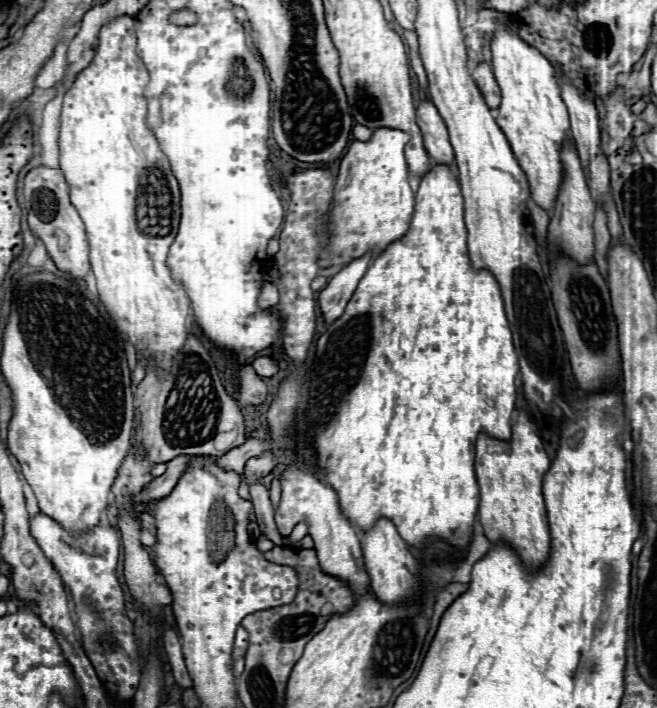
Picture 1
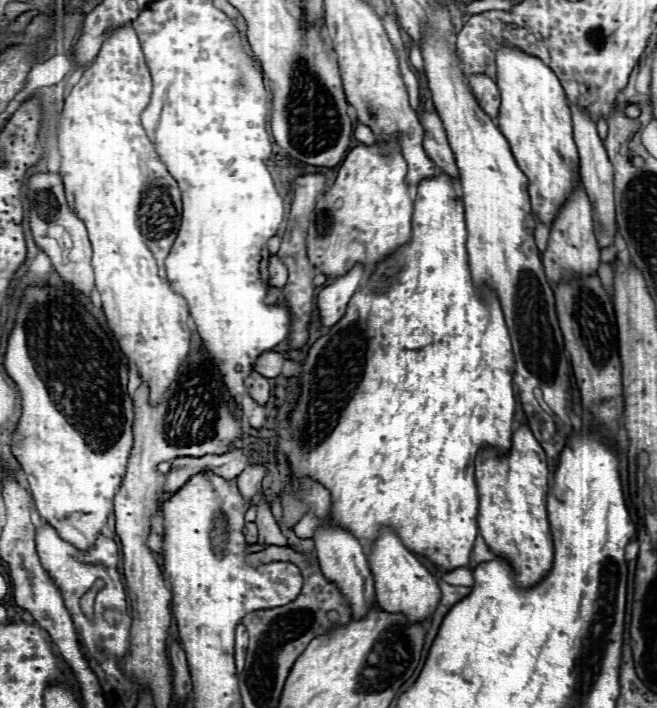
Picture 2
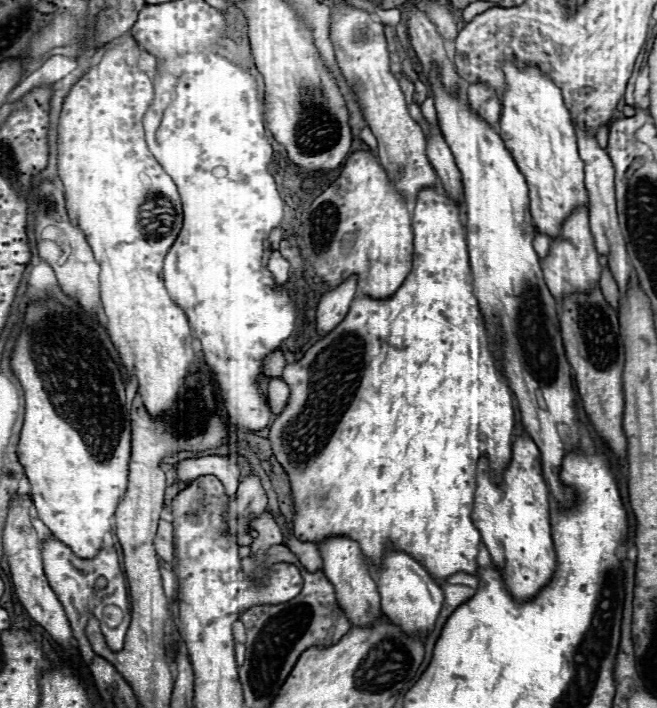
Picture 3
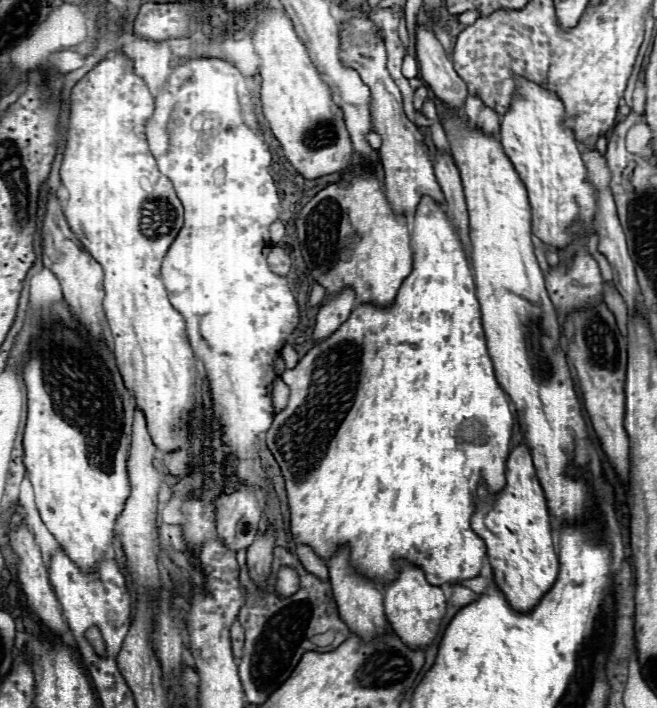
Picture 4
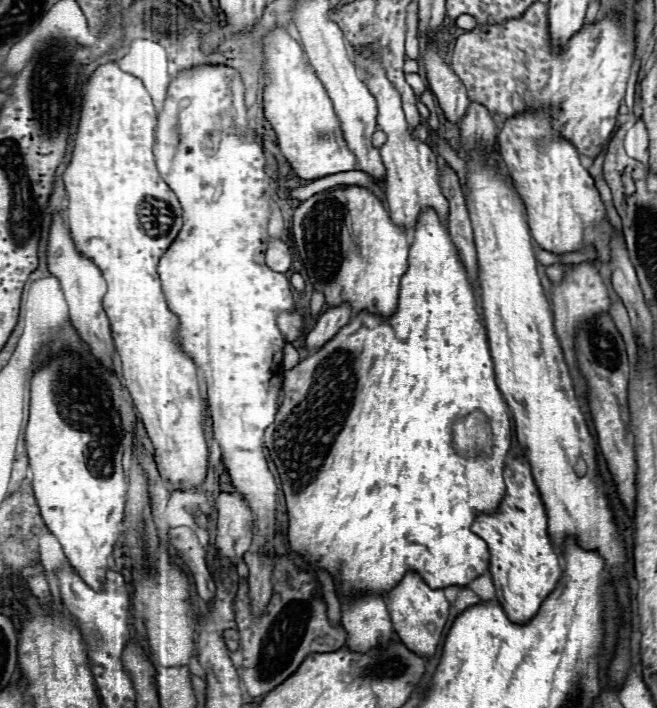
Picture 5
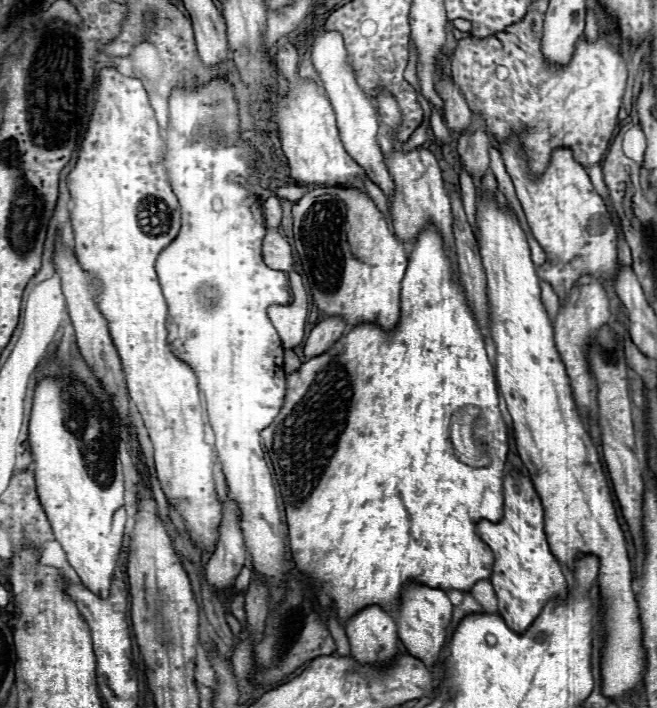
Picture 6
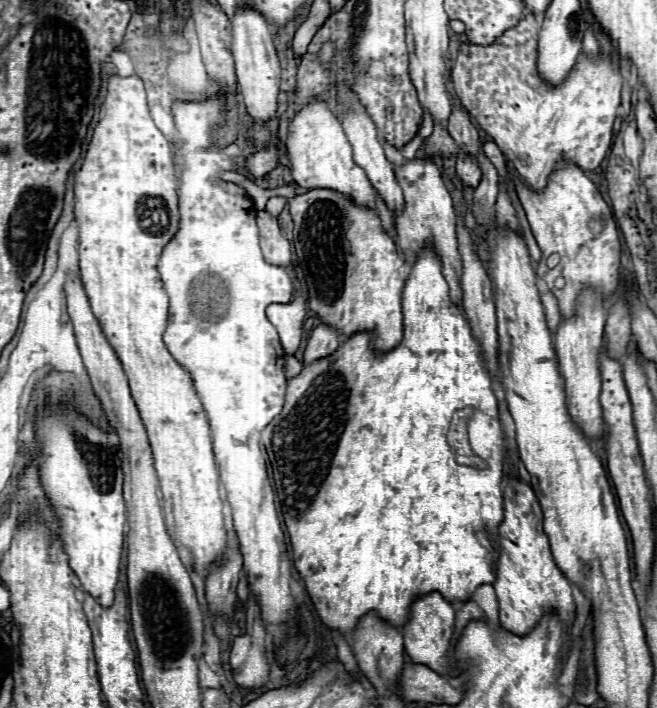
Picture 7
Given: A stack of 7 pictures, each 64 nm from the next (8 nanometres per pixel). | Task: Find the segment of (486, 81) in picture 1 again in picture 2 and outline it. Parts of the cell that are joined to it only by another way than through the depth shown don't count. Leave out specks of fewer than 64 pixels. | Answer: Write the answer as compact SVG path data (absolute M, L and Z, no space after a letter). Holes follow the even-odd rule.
M472 74L468 78L468 82L470 82L470 88L474 90L480 106L494 118L500 108L500 90L498 90L496 82L486 74Z

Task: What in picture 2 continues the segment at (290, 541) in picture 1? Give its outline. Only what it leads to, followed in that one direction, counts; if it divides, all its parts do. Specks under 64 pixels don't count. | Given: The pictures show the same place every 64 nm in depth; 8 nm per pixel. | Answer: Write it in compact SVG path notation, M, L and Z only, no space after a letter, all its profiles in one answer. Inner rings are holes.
M306 514L296 526L294 526L294 534L298 536L298 538L312 538L312 534L314 534L314 528L318 526L318 518L316 516L312 516L312 514Z

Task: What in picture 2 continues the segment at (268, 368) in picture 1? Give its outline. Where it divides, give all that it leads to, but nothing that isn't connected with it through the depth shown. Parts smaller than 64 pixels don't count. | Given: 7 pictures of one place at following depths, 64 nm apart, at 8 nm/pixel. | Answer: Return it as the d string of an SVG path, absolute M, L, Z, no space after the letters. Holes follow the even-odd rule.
M264 352L258 360L256 360L256 372L266 376L266 378L276 378L282 370L284 364L284 356L278 352Z

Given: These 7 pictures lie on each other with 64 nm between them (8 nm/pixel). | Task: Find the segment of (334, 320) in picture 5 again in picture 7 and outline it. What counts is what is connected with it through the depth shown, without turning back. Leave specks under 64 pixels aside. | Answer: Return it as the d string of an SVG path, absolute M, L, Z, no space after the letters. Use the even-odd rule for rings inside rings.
M320 324L312 330L306 350L304 350L304 364L310 364L318 358L324 358L332 354L340 346L340 332L336 328L330 328L328 324Z

